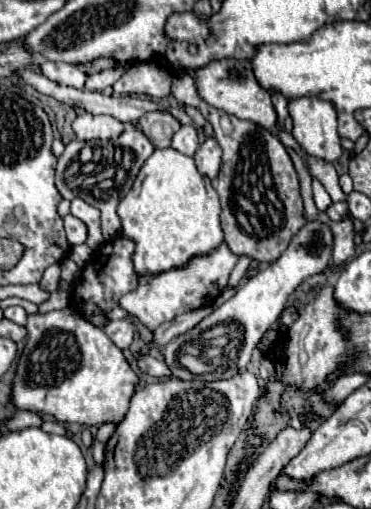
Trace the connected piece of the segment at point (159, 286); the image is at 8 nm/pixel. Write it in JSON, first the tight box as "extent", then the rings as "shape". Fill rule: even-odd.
{"extent":[119,243,239,331],"shape":[[[223,243],[211,255],[191,259],[183,269],[171,269],[171,271],[155,275],[155,277],[149,277],[149,275],[141,277],[139,287],[131,293],[125,293],[119,301],[119,305],[127,313],[135,315],[149,331],[155,331],[163,321],[169,321],[181,313],[211,305],[215,301],[215,297],[221,293],[221,289],[227,287],[229,273],[233,271],[237,259],[239,257],[235,253],[231,253],[229,247]]]}

